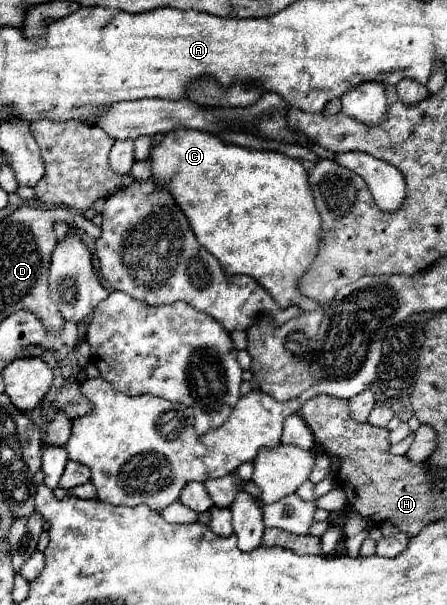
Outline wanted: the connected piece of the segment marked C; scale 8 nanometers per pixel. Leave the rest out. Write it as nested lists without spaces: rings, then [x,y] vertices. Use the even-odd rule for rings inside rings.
[[[179,127],[163,135],[161,143],[151,147],[151,171],[157,185],[167,187],[179,209],[195,227],[197,241],[219,259],[227,275],[253,277],[281,307],[299,303],[303,311],[315,311],[321,305],[299,293],[297,281],[307,271],[307,265],[319,251],[321,217],[315,209],[313,193],[307,181],[307,171],[299,159],[287,157],[279,151],[249,149],[239,145],[223,145],[225,141],[205,131]]]

